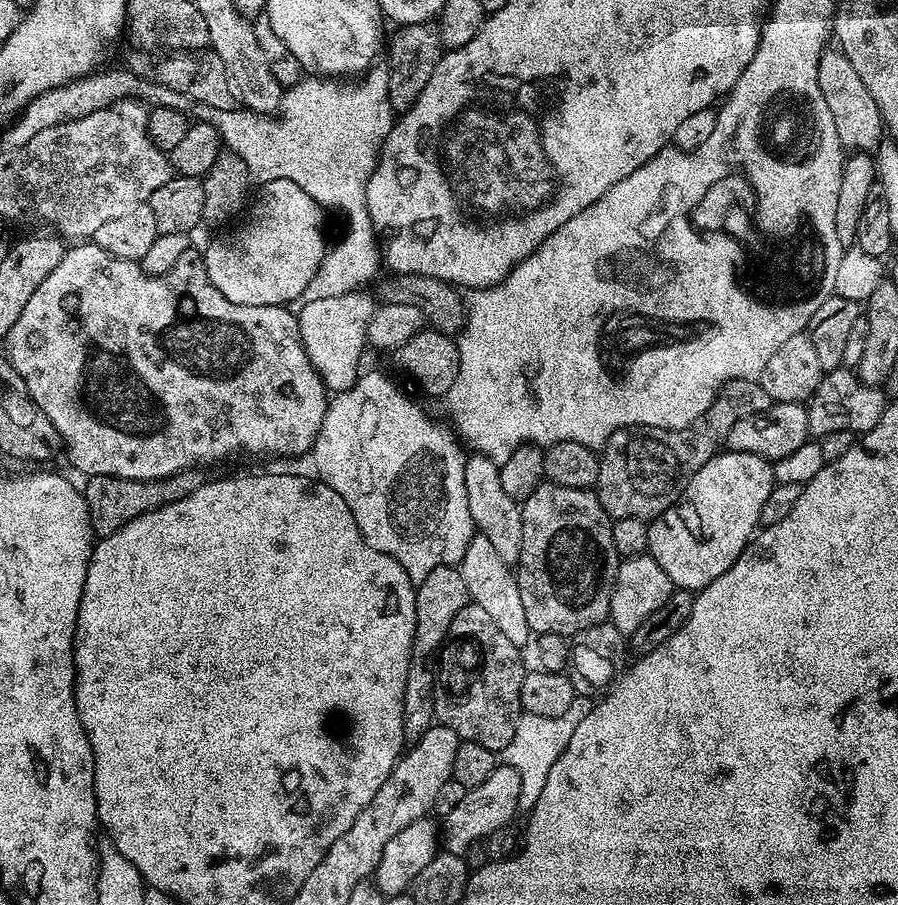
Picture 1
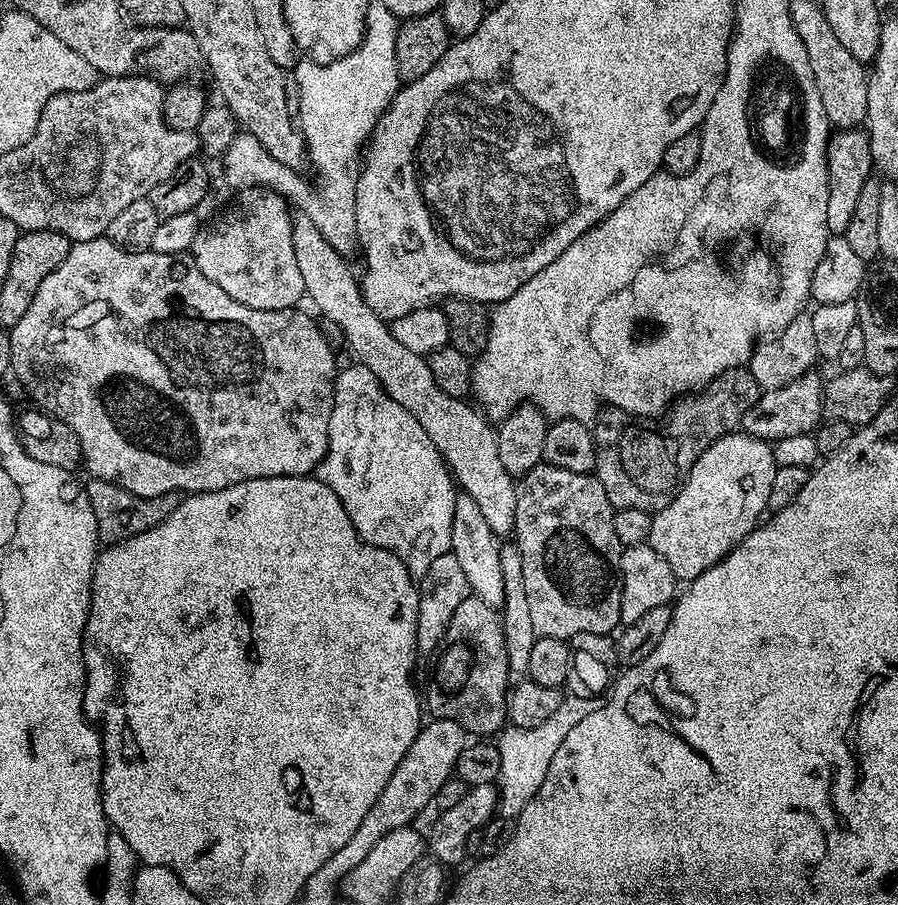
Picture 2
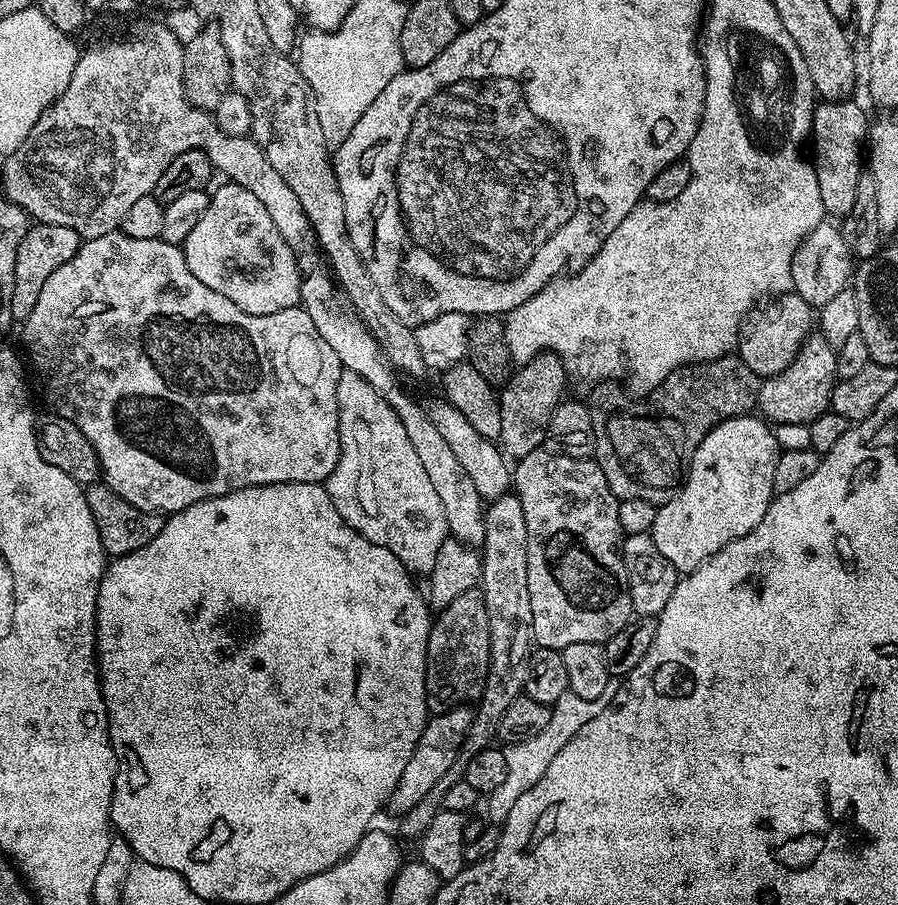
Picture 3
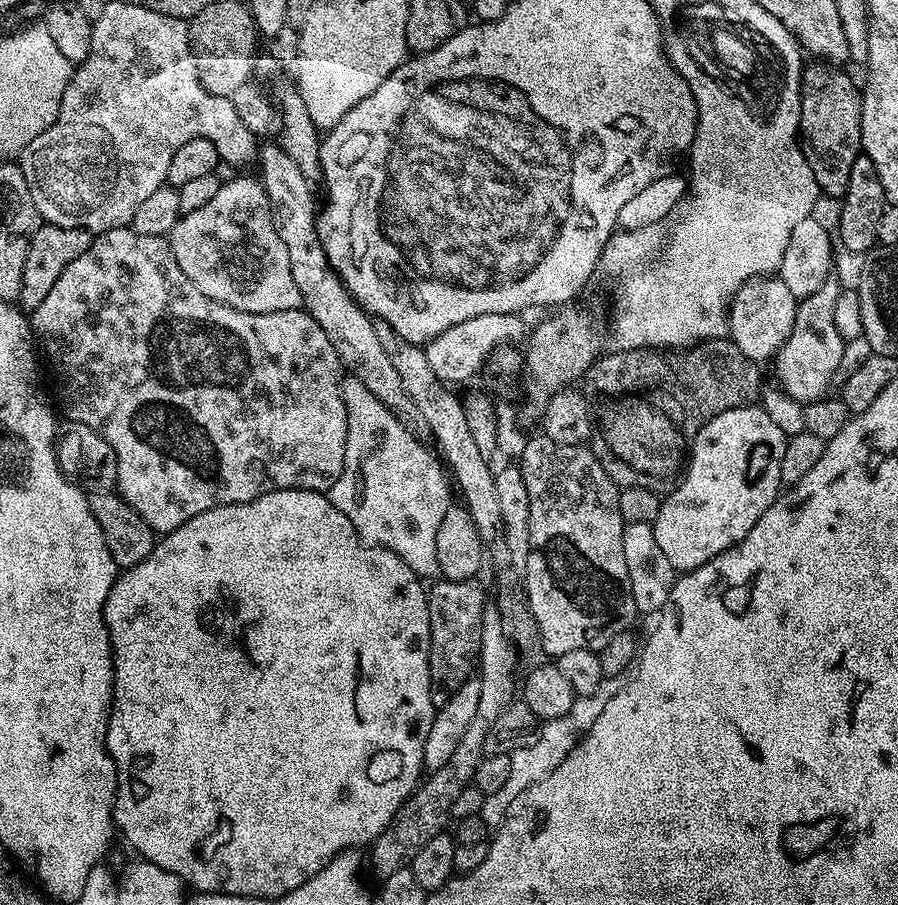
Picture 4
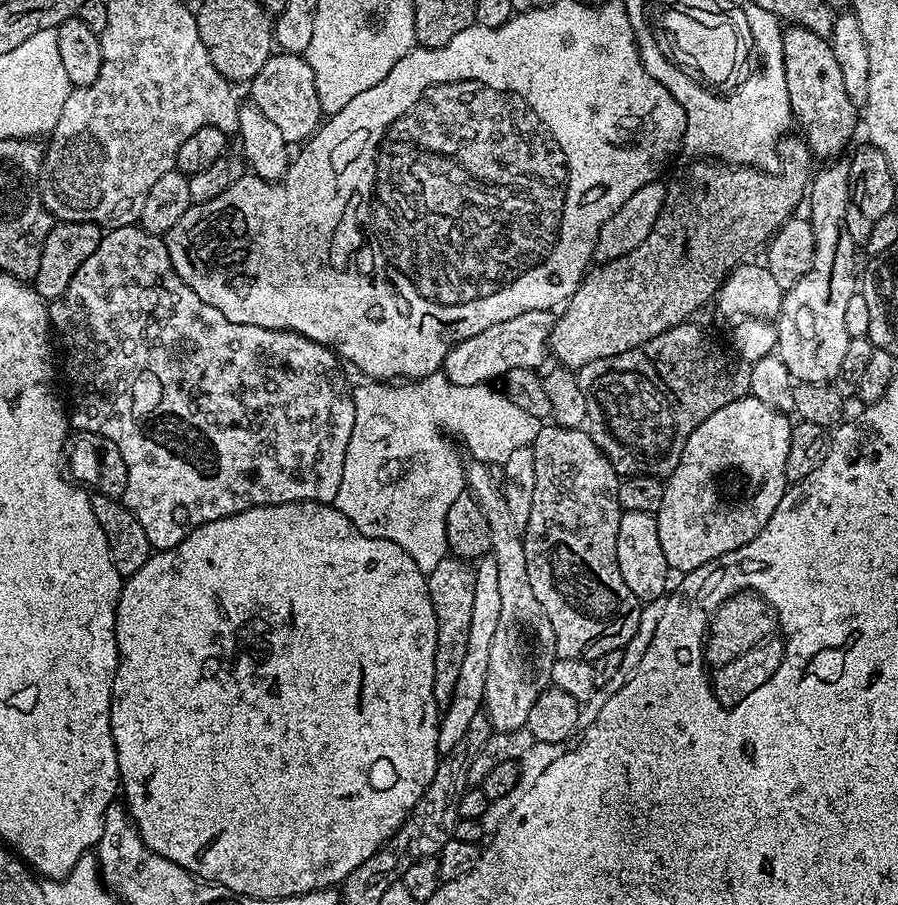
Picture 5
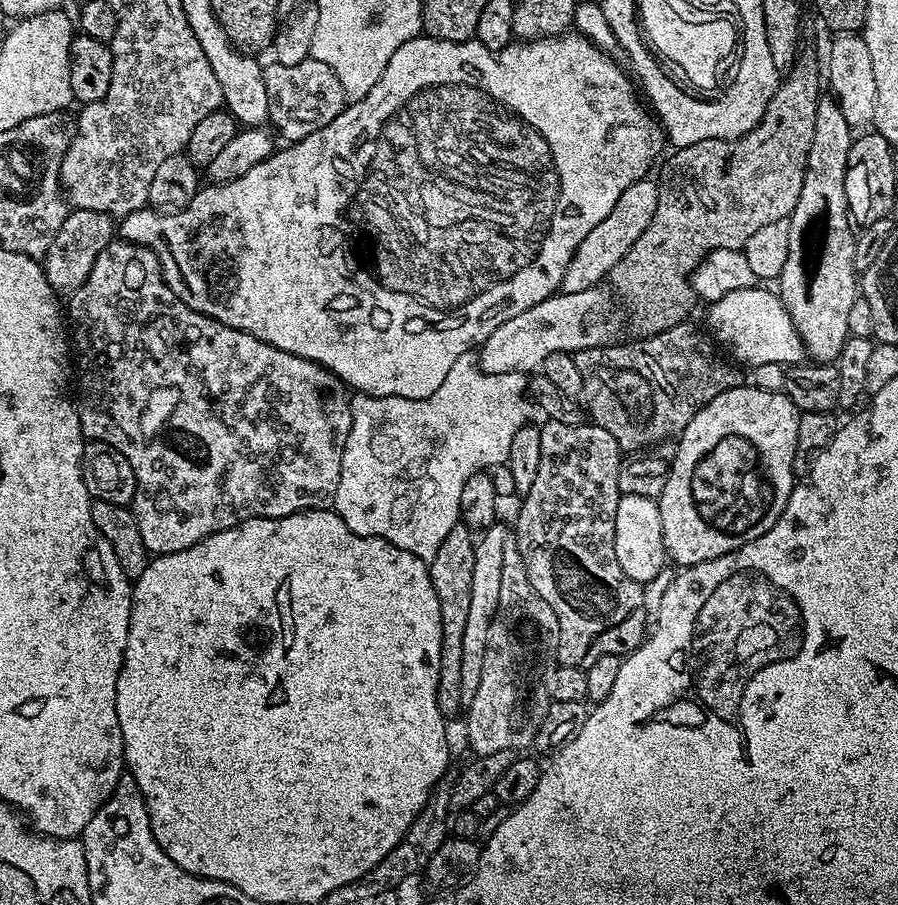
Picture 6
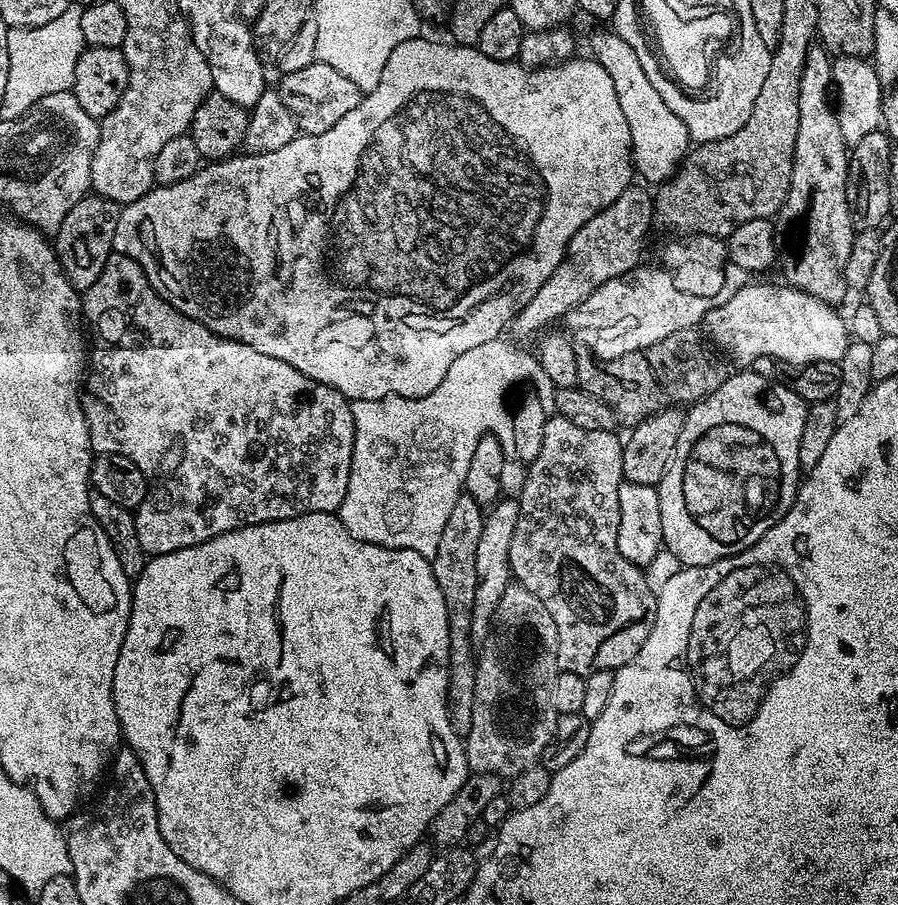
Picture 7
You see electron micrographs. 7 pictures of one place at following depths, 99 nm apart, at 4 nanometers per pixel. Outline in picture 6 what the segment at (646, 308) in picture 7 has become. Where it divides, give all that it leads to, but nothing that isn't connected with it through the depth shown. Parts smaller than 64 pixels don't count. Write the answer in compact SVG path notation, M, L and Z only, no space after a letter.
M597 286L582 290L578 294L561 291L537 304L530 310L502 322L490 338L478 349L480 355L479 371L486 376L507 376L509 374L532 374L543 365L544 359L555 352L580 352L583 348L603 348L609 343L608 331L612 328L611 291Z

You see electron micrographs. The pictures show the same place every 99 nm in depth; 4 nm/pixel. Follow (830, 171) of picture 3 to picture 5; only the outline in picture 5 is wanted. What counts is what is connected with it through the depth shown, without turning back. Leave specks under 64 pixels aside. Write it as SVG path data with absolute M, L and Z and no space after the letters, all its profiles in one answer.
M797 24L785 27L782 31L782 58L786 66L786 94L790 94L790 106L795 123L800 124L799 131L813 157L828 162L836 156L852 140L852 135L858 132L858 104L851 100L846 92L845 81L842 78L841 67L834 56L831 43L825 37L814 34Z

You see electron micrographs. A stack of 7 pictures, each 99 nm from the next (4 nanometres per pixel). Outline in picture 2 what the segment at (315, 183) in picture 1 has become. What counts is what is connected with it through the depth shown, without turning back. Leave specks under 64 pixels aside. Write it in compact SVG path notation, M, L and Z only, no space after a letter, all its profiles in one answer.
M379 2L369 3L364 37L355 50L327 62L304 58L294 69L294 79L300 89L298 123L304 134L307 159L316 167L320 188L311 188L297 169L278 162L258 138L243 130L237 131L234 142L230 142L222 157L224 176L236 190L267 186L285 201L296 203L302 215L318 226L318 234L341 254L348 254L358 244L356 179L360 176L362 149L372 136L380 115L389 108L402 87L396 53L400 25L401 21L386 6Z

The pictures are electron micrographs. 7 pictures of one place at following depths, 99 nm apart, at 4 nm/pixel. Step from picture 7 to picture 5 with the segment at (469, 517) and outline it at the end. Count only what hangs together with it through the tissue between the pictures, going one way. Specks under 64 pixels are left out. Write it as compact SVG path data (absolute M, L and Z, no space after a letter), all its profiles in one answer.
M451 554L438 562L433 572L427 573L428 593L438 622L438 642L434 650L434 698L436 706L444 709L454 694L458 673L466 655L466 642L470 638L470 618L474 611L474 578L476 569L467 560Z

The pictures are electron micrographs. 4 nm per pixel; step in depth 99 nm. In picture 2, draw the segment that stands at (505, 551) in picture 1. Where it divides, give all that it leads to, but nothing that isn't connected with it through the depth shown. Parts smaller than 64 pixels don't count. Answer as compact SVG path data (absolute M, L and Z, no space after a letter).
M302 214L292 216L292 241L294 242L294 256L298 258L298 272L302 274L302 288L307 299L309 296L313 306L344 331L344 340L348 343L349 350L356 355L355 359L368 368L370 374L374 374L374 378L378 378L384 392L390 394L394 398L394 402L398 402L398 406L407 410L418 422L418 426L422 426L422 430L426 430L430 442L434 442L434 446L440 452L440 457L448 465L455 483L459 485L465 495L474 498L474 503L482 509L490 530L494 530L494 534L498 538L511 537L514 532L517 481L506 470L506 466L502 466L502 458L498 458L497 429L479 411L476 413L467 404L469 402L467 399L446 394L445 390L442 390L435 381L429 361L425 357L414 354L414 350L406 350L406 346L402 346L402 342L398 342L398 338L394 338L391 327L380 317L379 311L364 301L361 281L352 273L351 266L344 261L347 259L334 250L330 246L330 242L326 242L326 238L322 238L322 234L318 234L318 226L314 226L314 222L310 222L310 218L306 218Z

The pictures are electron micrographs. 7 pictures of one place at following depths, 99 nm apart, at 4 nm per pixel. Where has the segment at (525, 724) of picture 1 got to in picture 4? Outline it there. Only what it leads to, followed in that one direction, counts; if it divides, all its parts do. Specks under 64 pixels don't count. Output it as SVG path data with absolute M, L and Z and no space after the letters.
M627 675L605 678L598 686L598 690L594 690L594 694L577 696L576 701L570 706L570 710L566 710L566 714L562 714L562 718L543 721L540 725L538 742L534 742L530 746L522 746L522 750L512 752L508 780L496 793L484 798L480 816L485 820L488 829L499 829L500 824L506 818L506 810L510 810L510 802L514 802L514 798L518 798L518 794L522 794L522 790L526 790L537 784L542 778L546 778L546 774L553 772L568 757L570 750L574 750L574 746L587 734L590 726L594 726L594 718L598 718L598 714L602 714L602 710L606 710L606 702L610 702L610 698L614 698L614 694L621 692L628 685L628 681Z

